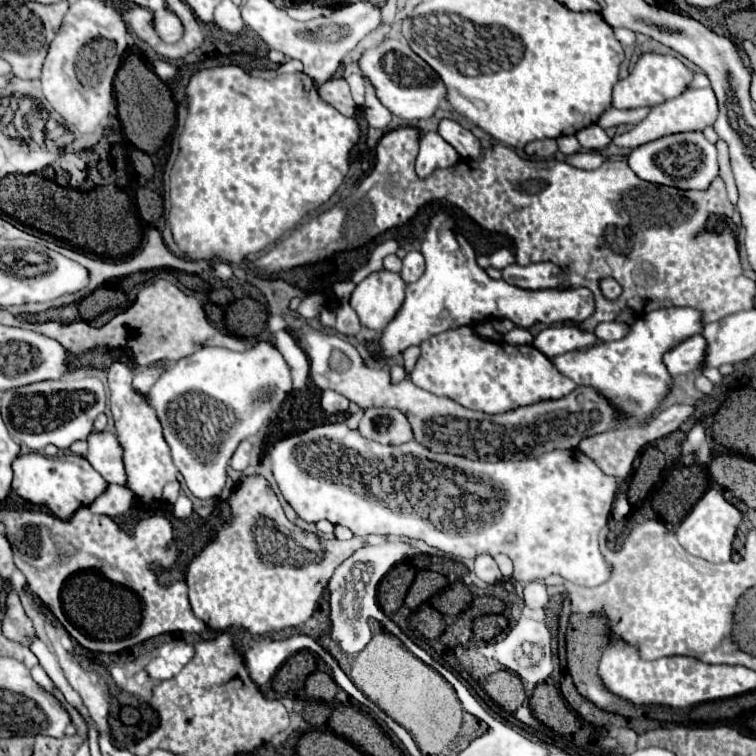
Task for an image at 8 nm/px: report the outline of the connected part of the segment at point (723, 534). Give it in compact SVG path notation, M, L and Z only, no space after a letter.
M715 485L707 489L707 493L697 501L691 513L681 521L681 525L675 531L675 537L689 553L699 555L701 559L711 563L727 563L731 559L731 553L733 553L731 543L735 539L735 533L741 521L743 521L741 511L735 505L731 505L723 497L723 491Z

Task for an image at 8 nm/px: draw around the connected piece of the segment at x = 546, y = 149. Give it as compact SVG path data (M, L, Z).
M539 139L539 141L533 141L525 147L525 153L531 155L531 157L541 157L541 159L547 159L547 157L553 157L557 153L557 141L555 139Z

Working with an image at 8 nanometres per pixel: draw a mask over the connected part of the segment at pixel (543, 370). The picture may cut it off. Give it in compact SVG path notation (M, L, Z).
M467 325L429 337L419 347L421 357L411 371L411 381L429 393L449 397L475 411L491 415L505 413L539 399L563 397L577 387L533 345L509 345L505 341L495 343L479 339Z

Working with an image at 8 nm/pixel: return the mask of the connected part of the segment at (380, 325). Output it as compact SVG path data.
M381 269L357 283L349 303L365 327L383 331L385 325L395 317L399 305L403 303L403 297L405 281L401 275Z

